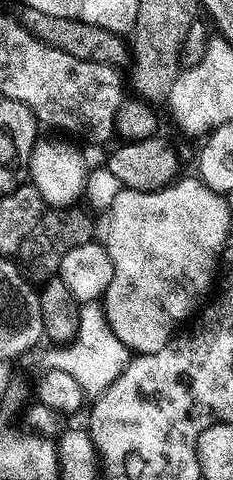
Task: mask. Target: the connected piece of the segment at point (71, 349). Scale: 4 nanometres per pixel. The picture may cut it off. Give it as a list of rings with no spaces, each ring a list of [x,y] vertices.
[[[86,302],[79,310],[77,337],[68,344],[53,348],[49,354],[48,365],[52,369],[62,370],[75,376],[75,380],[79,380],[86,395],[99,396],[120,376],[130,357],[129,347],[112,333],[102,307],[95,302]]]

